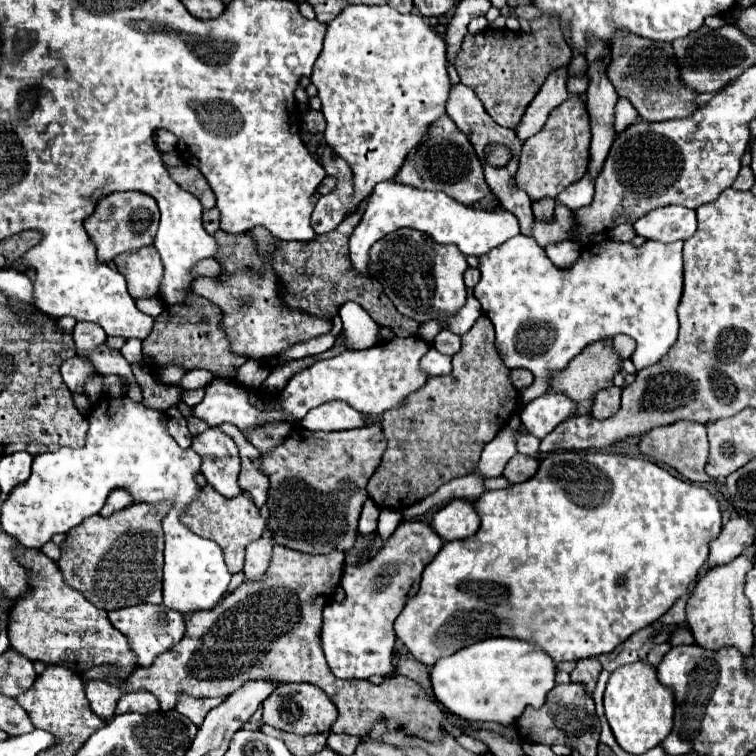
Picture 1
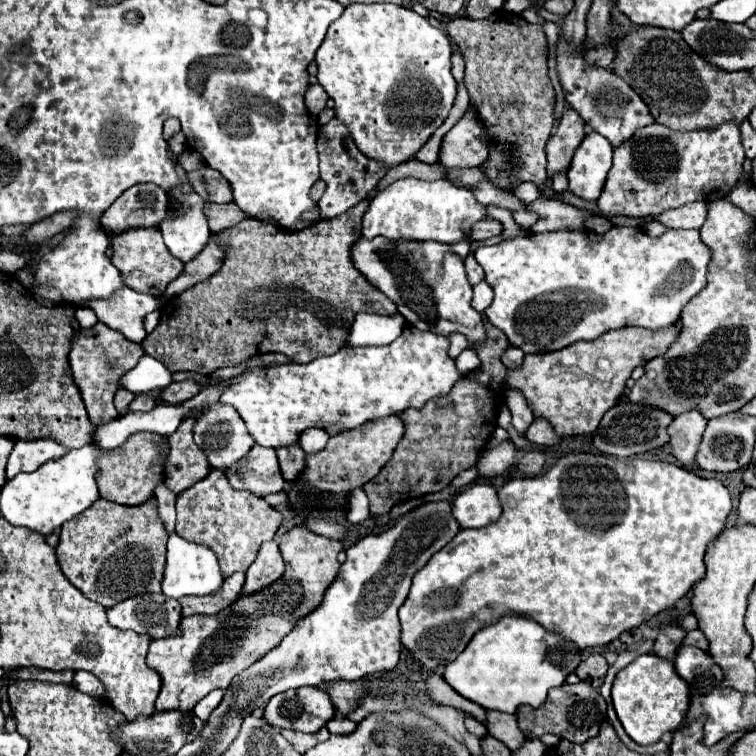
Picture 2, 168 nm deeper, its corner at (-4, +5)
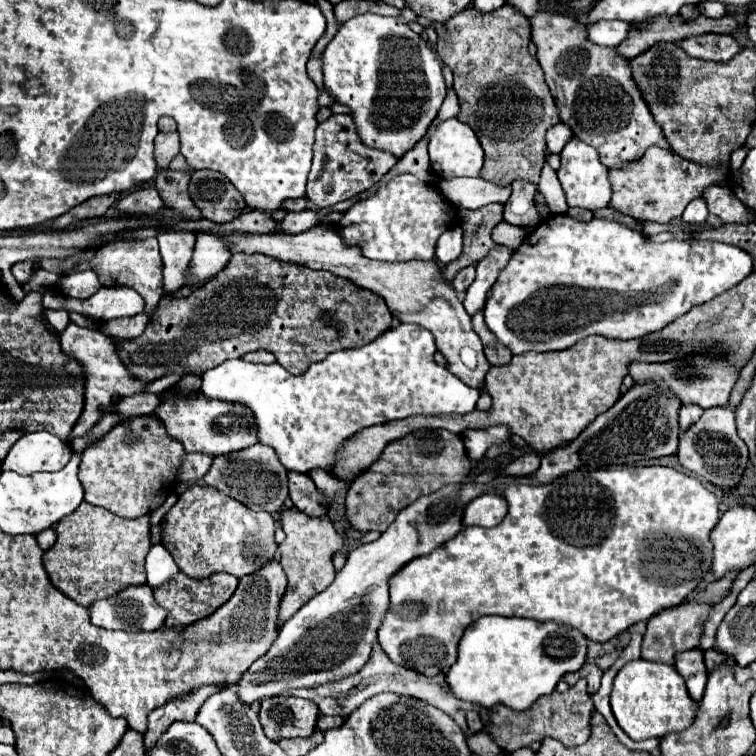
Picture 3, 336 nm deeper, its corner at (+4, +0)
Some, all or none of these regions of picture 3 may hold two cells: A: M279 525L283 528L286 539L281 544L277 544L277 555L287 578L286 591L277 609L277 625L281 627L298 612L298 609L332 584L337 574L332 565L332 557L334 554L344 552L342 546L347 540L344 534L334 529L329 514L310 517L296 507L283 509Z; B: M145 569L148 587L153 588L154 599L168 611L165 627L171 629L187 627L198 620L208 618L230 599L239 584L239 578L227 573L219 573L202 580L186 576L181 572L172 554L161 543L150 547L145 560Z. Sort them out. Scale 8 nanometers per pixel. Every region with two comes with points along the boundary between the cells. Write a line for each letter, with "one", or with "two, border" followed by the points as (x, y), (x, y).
A: one
B: two, border (180, 572), (166, 585), (153, 590)

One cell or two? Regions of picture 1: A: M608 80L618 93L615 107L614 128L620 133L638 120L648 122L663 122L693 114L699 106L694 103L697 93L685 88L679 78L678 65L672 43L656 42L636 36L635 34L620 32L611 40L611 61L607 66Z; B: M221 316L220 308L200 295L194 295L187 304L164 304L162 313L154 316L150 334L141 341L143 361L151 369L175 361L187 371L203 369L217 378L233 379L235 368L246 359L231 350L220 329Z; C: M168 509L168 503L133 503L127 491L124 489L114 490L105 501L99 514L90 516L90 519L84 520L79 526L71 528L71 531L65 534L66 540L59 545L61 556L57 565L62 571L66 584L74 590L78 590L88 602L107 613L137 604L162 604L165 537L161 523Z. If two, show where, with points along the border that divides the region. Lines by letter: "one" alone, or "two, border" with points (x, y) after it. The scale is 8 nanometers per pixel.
A: two, border (619, 97), (624, 96), (633, 105), (640, 119)
B: one
C: two, border (132, 504), (115, 511), (107, 517), (98, 514)

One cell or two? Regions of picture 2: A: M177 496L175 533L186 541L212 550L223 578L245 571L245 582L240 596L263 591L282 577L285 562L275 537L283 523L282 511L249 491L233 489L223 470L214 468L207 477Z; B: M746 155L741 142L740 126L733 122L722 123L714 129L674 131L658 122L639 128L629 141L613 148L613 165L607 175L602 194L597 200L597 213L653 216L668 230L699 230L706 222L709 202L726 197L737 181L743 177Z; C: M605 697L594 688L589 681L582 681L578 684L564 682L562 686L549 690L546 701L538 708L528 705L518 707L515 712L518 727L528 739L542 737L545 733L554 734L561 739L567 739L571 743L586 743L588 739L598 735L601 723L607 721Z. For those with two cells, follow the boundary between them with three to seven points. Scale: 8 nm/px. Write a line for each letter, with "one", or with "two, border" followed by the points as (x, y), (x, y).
A: two, border (275, 539), (266, 540), (259, 547), (254, 560), (245, 572)
B: two, border (708, 202), (694, 200), (673, 209), (665, 210), (654, 217)
C: one

